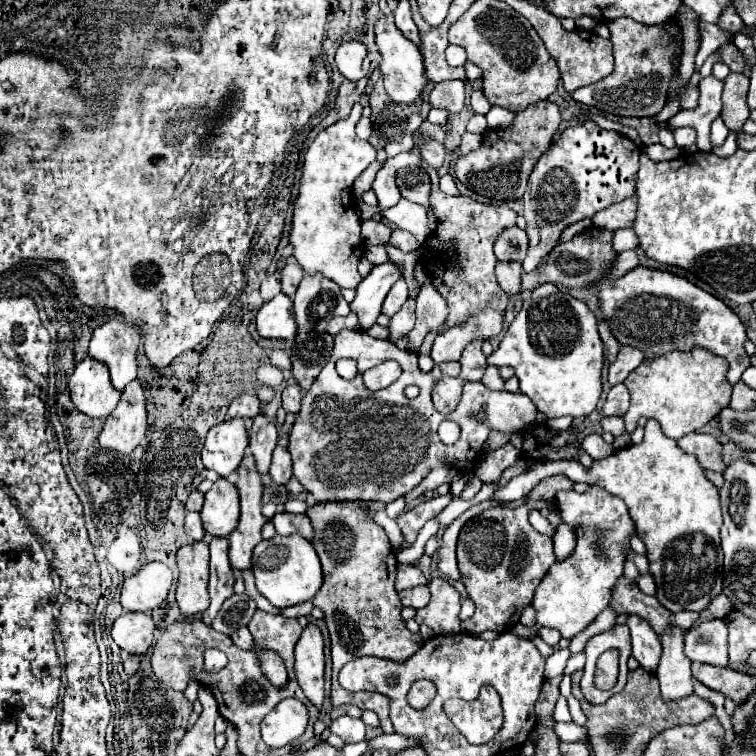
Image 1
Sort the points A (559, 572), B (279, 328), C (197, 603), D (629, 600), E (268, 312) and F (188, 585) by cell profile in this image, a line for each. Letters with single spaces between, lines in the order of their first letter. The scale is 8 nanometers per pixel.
A
B E
C F
D

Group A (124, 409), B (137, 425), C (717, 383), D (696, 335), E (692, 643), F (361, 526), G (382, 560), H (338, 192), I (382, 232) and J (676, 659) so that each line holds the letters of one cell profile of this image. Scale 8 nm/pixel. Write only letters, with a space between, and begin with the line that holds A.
A B
C
D
E
F G
H
I
J

